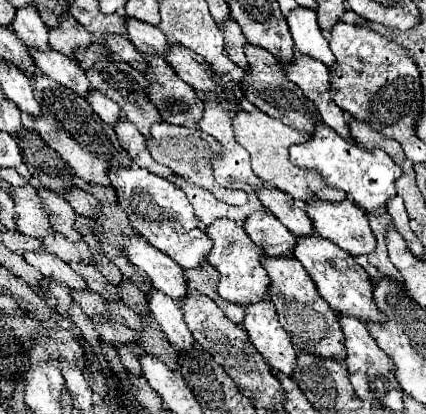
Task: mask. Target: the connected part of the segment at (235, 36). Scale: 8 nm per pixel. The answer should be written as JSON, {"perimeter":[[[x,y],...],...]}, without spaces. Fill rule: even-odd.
{"perimeter":[[[227,20],[227,22],[221,26],[221,30],[223,30],[223,36],[225,36],[225,50],[227,50],[227,54],[231,56],[231,60],[233,60],[239,68],[245,68],[247,64],[245,64],[243,48],[245,48],[247,40],[245,40],[241,28],[237,28],[237,22]]]}

